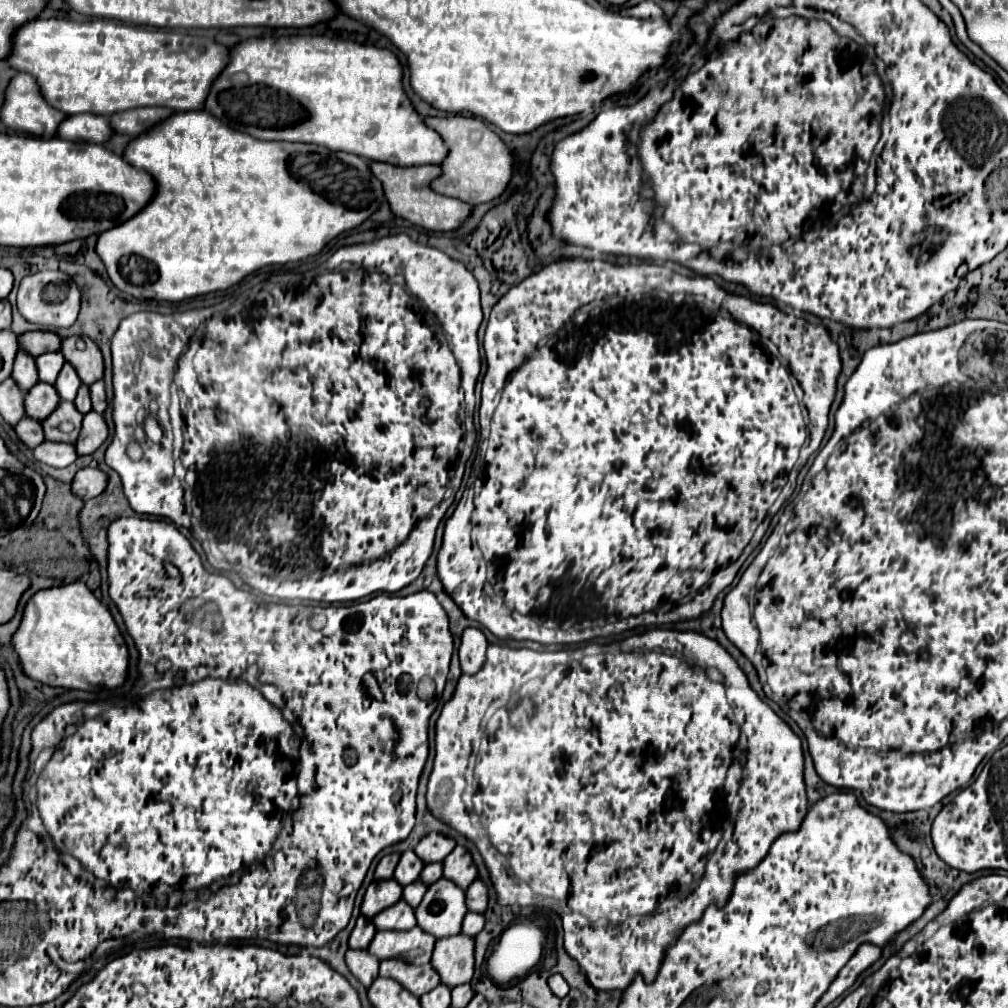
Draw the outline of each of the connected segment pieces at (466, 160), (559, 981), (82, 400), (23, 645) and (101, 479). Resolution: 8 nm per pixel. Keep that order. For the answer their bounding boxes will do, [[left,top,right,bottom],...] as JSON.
[[426,115,512,205],[548,973,568,997],[74,385,92,413],[12,581,130,691],[72,467,108,501]]

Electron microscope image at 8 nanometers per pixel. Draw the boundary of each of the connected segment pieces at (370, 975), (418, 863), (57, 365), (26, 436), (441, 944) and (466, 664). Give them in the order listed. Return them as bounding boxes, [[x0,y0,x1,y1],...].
[[346,949,380,987],[394,851,424,887],[36,351,64,383],[16,419,44,447],[432,933,474,987],[460,629,488,675]]

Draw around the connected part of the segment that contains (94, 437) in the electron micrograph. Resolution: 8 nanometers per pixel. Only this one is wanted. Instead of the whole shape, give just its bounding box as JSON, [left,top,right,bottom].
[76,411,108,455]

